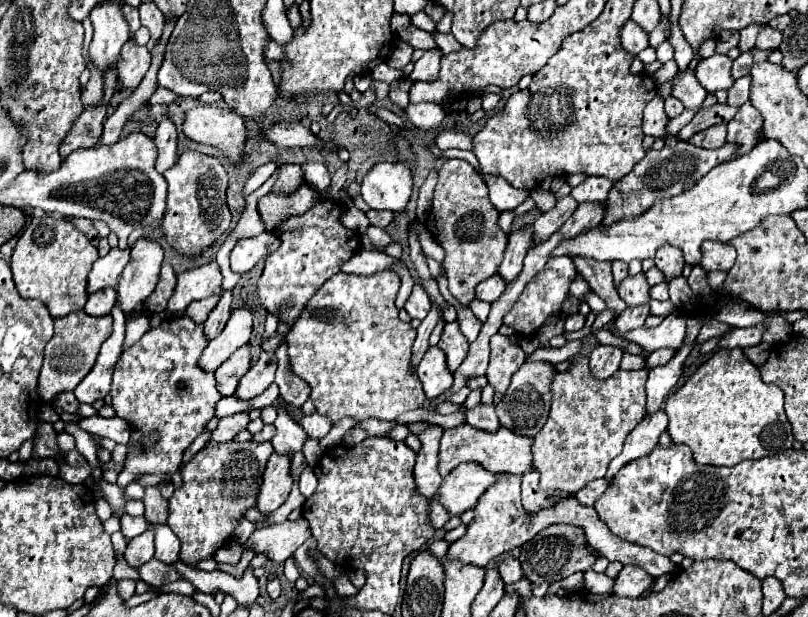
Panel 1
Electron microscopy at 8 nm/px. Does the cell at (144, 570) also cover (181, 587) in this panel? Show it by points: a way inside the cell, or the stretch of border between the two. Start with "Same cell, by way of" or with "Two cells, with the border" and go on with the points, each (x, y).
Two cells, with the border (149, 585), (162, 586), (182, 579)

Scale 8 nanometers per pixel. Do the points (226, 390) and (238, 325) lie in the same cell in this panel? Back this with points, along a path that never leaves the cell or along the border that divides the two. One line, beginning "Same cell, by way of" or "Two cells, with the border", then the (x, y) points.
Two cells, with the border (215, 371), (235, 350), (249, 343)

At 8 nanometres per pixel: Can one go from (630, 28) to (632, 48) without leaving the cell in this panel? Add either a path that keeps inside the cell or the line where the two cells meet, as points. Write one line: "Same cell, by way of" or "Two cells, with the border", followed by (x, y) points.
Same cell, by way of (629, 38)

